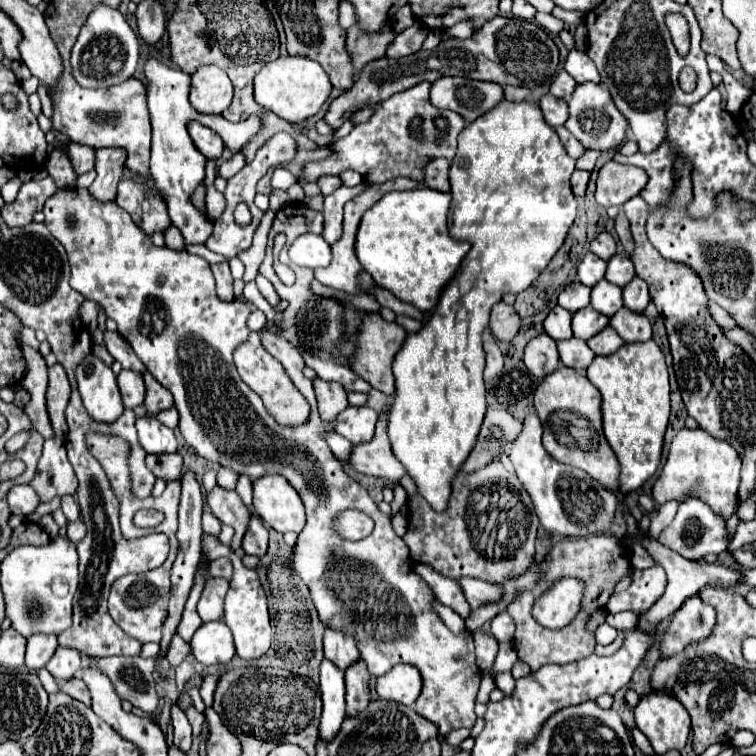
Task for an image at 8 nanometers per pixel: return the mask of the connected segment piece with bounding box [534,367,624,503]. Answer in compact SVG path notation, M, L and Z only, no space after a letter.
M570 367L556 369L538 385L534 393L534 407L544 427L544 449L556 461L586 471L590 477L606 485L620 503L624 503L624 493L620 493L618 485L620 465L602 431L602 397L588 377Z

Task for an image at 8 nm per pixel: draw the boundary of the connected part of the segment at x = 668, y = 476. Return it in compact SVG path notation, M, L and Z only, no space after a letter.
M684 427L676 433L676 437L670 443L668 459L658 481L654 483L652 497L658 505L664 505L666 501L672 499L682 501L682 497L684 499L696 497L706 501L710 507L714 507L714 511L718 511L718 515L728 519L738 505L738 485L740 485L740 455L736 453L736 449L730 443L712 437L700 427L698 429Z

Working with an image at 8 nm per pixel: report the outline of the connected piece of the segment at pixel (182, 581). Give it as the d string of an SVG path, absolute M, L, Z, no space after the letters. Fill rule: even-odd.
M186 473L182 477L182 497L180 497L180 511L178 511L178 543L180 543L180 549L178 549L178 555L176 555L176 561L172 565L172 571L170 571L170 581L172 581L172 587L170 587L170 603L168 603L168 617L162 625L162 641L160 641L160 653L158 657L166 657L166 651L170 647L170 641L172 637L176 635L176 629L178 629L178 623L180 623L180 617L182 617L182 611L184 611L184 603L190 595L190 589L194 585L194 575L196 575L196 569L198 569L198 563L200 563L200 537L202 537L202 525L200 525L200 515L202 515L202 489L200 489L200 483L194 479L192 473Z

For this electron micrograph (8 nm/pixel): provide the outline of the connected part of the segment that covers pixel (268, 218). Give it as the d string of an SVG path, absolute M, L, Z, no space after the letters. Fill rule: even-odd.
M266 211L264 217L262 217L260 227L258 227L256 233L254 233L254 243L252 243L252 247L246 249L246 251L242 251L242 253L238 255L238 259L240 259L240 261L244 263L244 267L246 267L246 273L244 273L244 281L246 281L246 283L248 283L248 281L254 281L256 275L258 275L258 267L260 267L260 263L262 263L262 259L264 259L266 239L268 239L268 231L270 231L270 227L272 227L272 219L274 219L274 213L272 213L272 211Z

